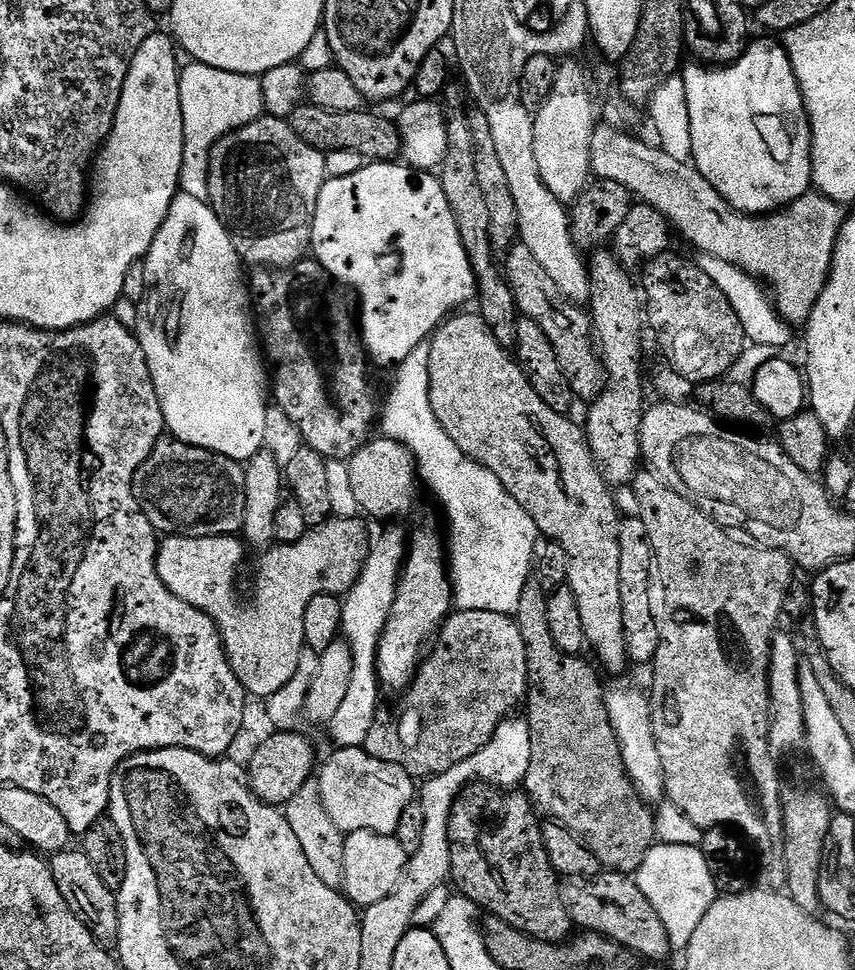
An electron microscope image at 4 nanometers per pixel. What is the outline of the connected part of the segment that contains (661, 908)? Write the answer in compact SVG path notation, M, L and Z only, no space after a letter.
M658 842L646 854L646 859L635 873L634 879L666 926L673 949L687 948L694 931L705 917L706 910L719 895L704 852L697 846L666 845Z

